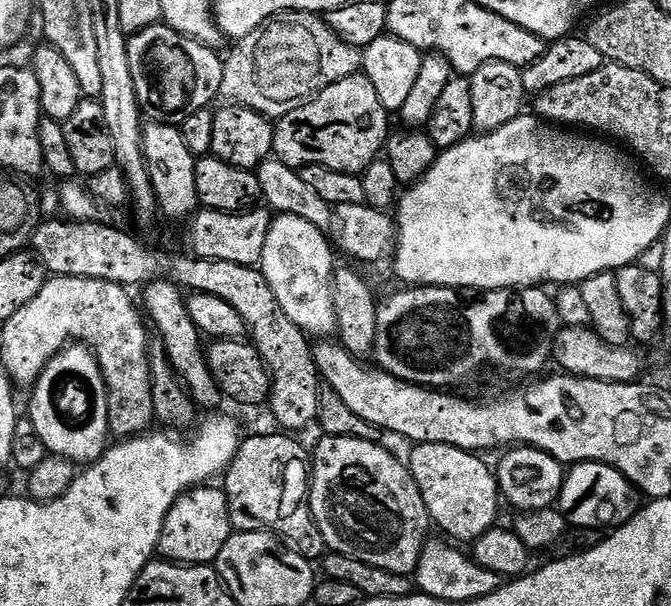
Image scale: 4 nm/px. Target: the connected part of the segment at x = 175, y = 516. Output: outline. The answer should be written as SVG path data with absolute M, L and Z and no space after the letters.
M197 486L179 496L166 514L160 535L159 555L165 561L191 566L215 565L222 546L232 537L233 527L226 494L219 487Z

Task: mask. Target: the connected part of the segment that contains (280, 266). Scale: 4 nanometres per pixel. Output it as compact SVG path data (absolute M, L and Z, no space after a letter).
M277 215L270 226L270 234L266 234L266 246L262 246L262 258L258 265L260 271L266 282L270 282L270 290L274 290L282 310L309 338L337 335L332 274L338 264L332 261L332 252L334 248L325 229L297 216Z

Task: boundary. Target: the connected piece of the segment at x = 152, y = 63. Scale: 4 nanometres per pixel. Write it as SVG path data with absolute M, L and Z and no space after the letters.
M161 22L142 30L137 36L129 36L128 53L130 54L130 75L134 77L134 90L138 94L140 111L149 121L158 124L178 126L194 110L209 107L220 95L224 60L216 57L217 53L205 44L178 34L167 24Z

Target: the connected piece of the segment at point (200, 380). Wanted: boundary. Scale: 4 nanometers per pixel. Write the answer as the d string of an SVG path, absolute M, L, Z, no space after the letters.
M154 280L143 289L144 304L142 306L149 318L158 330L160 343L164 347L164 352L168 356L168 361L174 366L181 380L188 388L188 392L195 401L197 407L210 408L223 402L224 396L214 382L213 375L210 374L207 355L200 331L194 326L190 319L187 299L179 284L171 284L168 280Z

